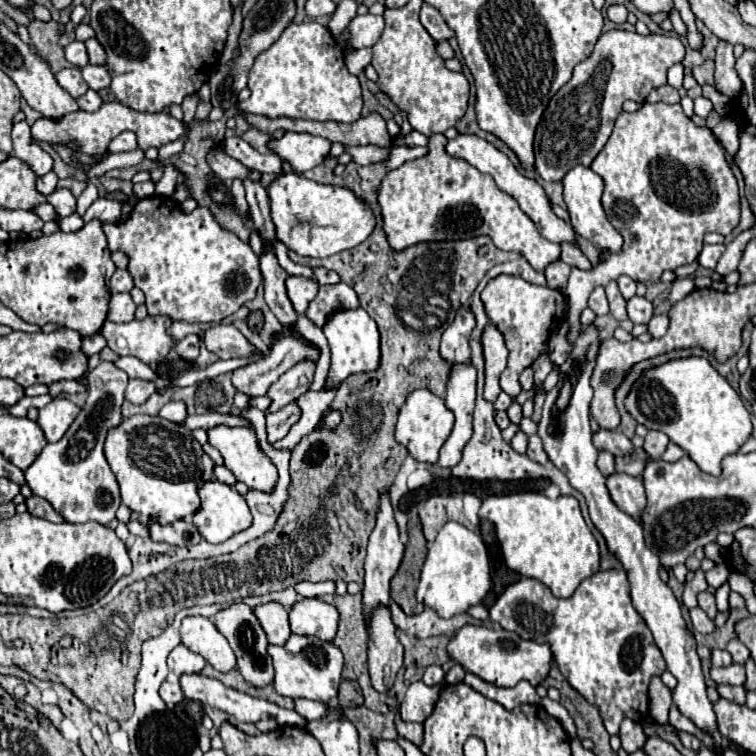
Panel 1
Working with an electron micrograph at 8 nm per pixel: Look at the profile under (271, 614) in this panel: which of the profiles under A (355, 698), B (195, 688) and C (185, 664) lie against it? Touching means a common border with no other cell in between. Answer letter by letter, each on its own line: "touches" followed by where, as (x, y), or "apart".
A: apart
B: apart
C: apart

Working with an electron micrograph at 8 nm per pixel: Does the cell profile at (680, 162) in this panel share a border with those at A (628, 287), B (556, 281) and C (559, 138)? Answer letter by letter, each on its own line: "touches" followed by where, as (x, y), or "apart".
A: touches (628, 276)
B: touches (567, 279)
C: touches (608, 139)

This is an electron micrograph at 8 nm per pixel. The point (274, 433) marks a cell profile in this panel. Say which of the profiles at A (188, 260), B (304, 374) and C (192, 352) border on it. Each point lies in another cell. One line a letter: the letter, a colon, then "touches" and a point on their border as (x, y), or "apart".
A: apart
B: touches (281, 407)
C: apart

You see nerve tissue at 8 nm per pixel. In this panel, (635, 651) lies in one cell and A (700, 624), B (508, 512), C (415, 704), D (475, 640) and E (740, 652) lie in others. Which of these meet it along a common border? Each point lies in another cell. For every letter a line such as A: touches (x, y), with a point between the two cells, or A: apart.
A: apart
B: touches (551, 590)
C: apart
D: touches (528, 639)
E: apart

